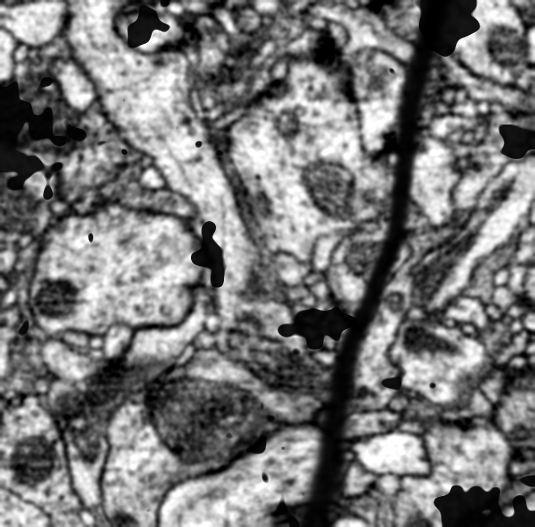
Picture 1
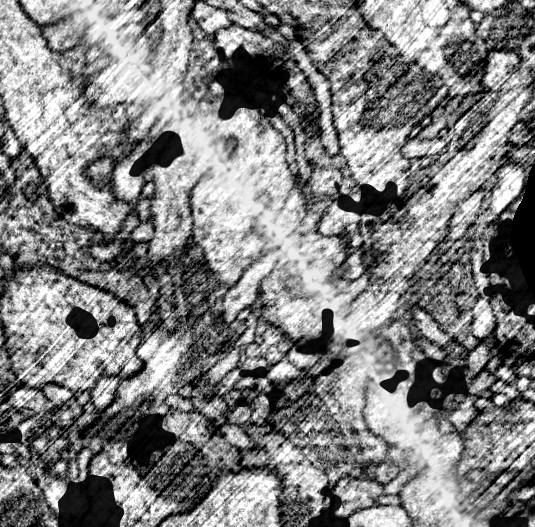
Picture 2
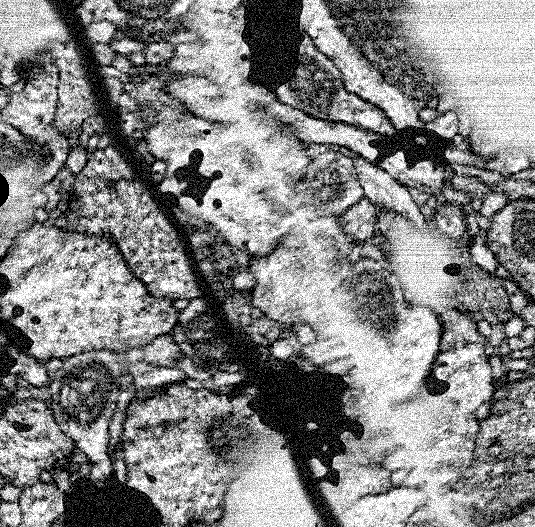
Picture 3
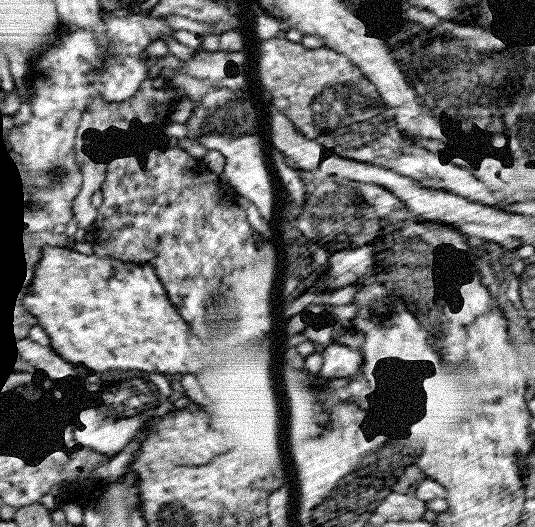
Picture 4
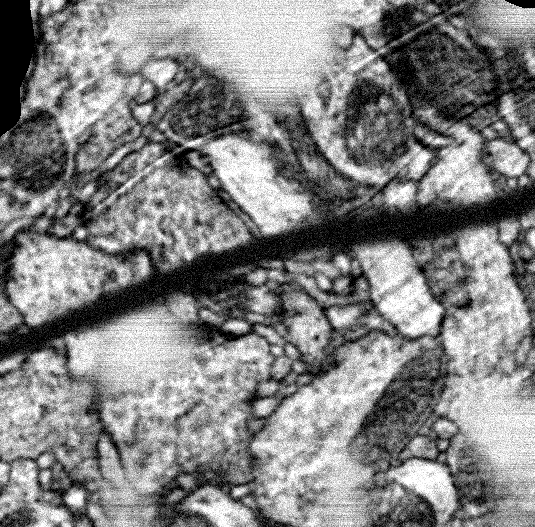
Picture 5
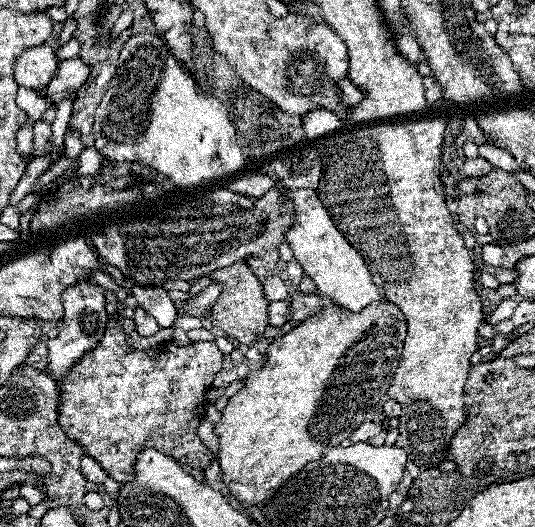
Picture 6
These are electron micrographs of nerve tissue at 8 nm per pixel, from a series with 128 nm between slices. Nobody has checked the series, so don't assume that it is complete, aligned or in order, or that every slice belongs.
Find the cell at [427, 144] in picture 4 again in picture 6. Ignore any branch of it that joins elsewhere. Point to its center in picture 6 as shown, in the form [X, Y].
[354, 95]

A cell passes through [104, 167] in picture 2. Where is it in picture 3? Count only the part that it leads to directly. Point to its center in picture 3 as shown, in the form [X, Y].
[153, 219]

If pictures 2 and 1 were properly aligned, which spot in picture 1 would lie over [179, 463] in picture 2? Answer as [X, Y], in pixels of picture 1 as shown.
[203, 413]

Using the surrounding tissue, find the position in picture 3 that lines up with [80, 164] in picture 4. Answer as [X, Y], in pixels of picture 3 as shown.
[61, 134]

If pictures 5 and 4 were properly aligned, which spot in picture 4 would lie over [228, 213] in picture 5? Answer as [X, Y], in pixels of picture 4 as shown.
[236, 209]

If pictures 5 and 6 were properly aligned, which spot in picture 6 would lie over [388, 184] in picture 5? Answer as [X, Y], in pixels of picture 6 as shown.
[319, 125]

